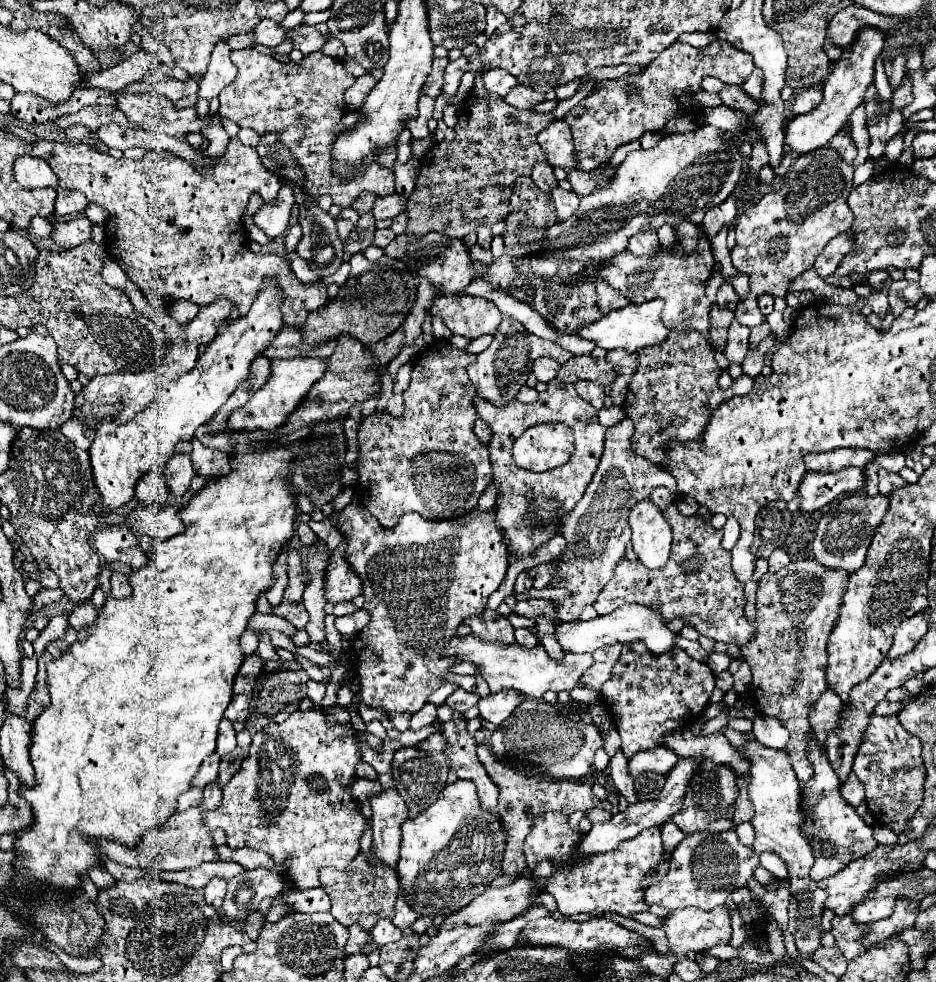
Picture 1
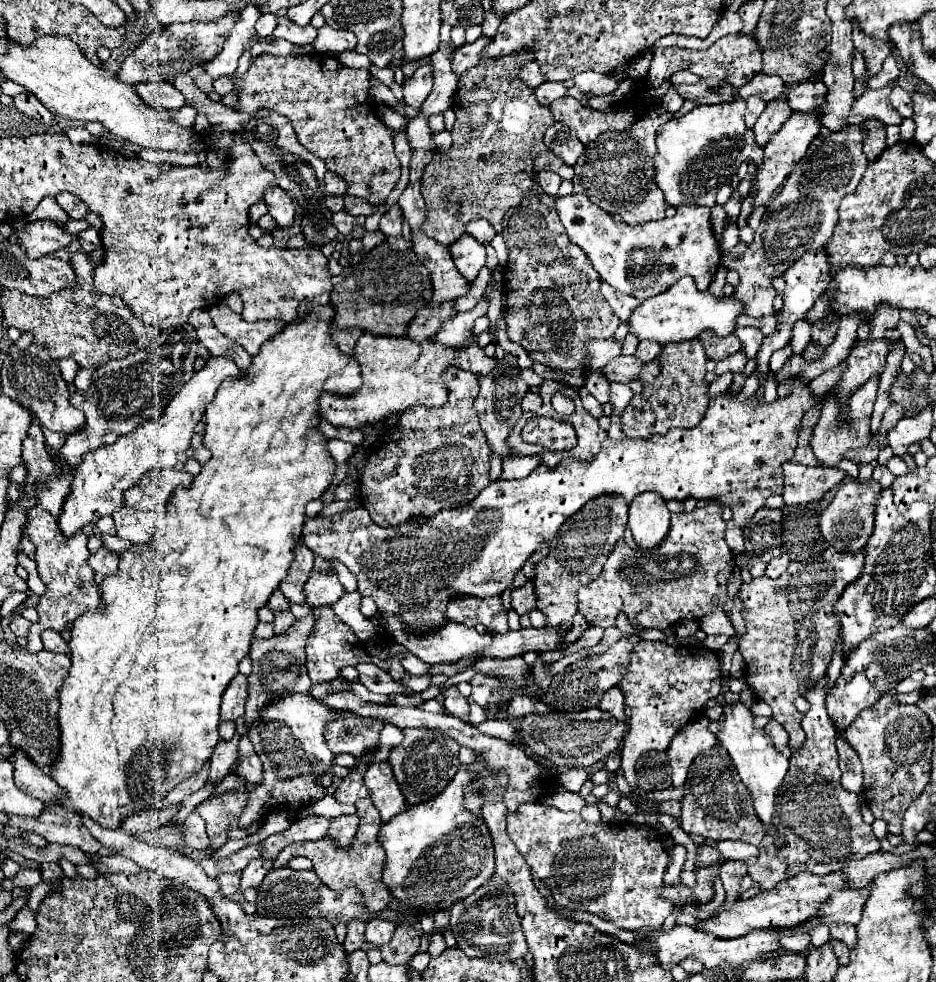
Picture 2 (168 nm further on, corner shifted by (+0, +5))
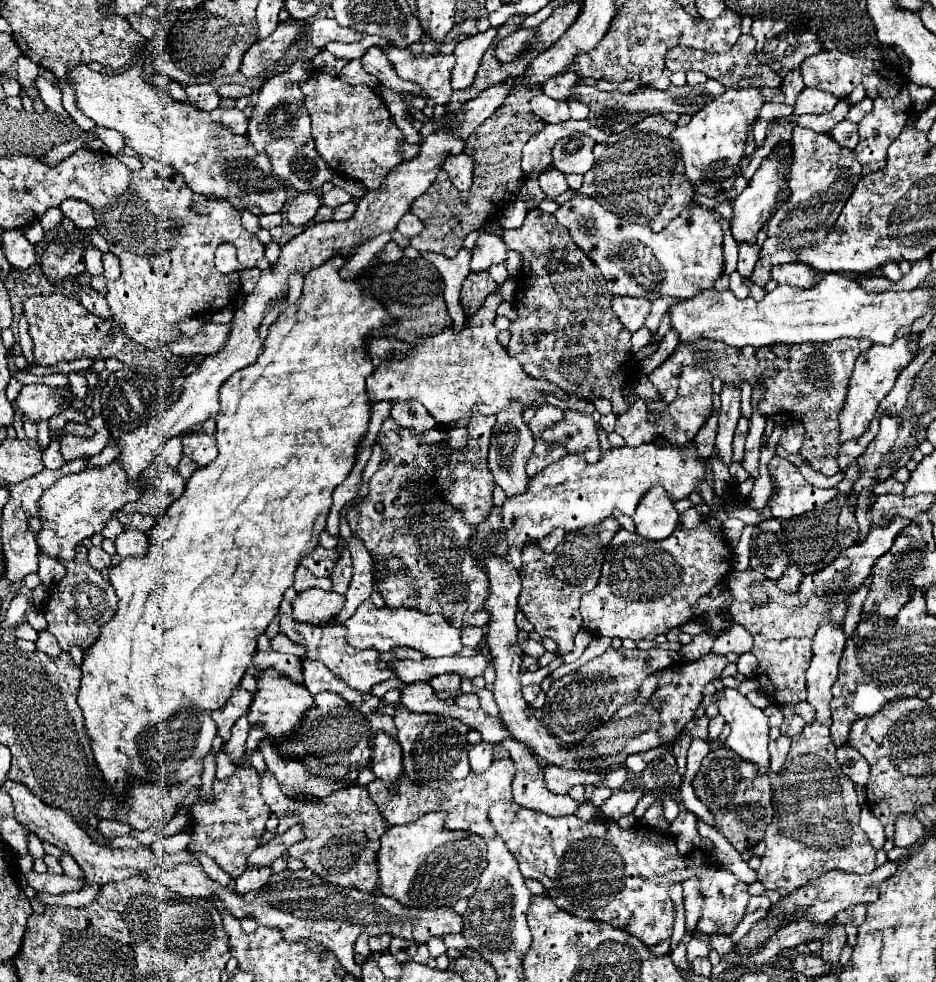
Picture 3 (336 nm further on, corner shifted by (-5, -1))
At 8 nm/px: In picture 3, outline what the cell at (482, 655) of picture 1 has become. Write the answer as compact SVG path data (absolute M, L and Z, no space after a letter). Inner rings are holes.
M371 599L361 603L357 607L355 615L343 623L347 627L345 639L349 639L351 647L357 649L377 649L377 651L391 651L395 647L413 647L427 657L443 657L443 655L457 655L463 645L461 645L461 633L459 629L451 627L443 615L427 615L417 609L391 609L391 607L381 607L377 609Z

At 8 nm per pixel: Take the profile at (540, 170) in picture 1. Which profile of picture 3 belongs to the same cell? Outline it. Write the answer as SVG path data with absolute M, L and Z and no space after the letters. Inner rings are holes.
M547 169L539 175L539 185L543 189L543 193L555 197L555 195L561 195L569 189L567 185L567 179L565 179L565 173L557 171L557 169Z

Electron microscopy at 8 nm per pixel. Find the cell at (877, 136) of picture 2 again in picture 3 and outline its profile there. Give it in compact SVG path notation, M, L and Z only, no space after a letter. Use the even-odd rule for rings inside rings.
M819 51L817 55L809 55L801 63L801 73L807 87L815 87L821 91L829 91L837 97L847 97L857 85L863 85L867 97L873 99L873 109L857 123L859 127L859 143L855 147L857 161L861 163L861 175L871 175L873 171L885 167L885 155L889 143L897 139L905 123L911 115L911 97L909 97L909 79L897 69L885 63L883 59L855 59L841 51Z

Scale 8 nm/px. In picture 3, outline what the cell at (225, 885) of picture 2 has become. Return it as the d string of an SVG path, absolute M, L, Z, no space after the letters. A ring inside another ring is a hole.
M247 867L247 871L235 879L235 891L245 895L249 891L259 891L271 877L271 867Z

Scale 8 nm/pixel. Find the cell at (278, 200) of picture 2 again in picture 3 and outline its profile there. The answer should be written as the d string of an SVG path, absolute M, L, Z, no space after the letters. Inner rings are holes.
M307 191L307 193L299 193L293 203L287 205L287 221L291 225L307 225L309 221L313 221L313 217L317 215L319 207L323 205L321 199L321 191Z

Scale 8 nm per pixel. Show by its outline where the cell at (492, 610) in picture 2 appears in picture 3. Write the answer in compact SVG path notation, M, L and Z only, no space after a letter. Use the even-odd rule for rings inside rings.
M387 417L381 425L381 431L375 439L387 453L387 459L381 463L379 471L369 479L367 493L359 497L357 503L347 505L347 521L357 539L363 541L365 549L373 557L373 581L381 591L385 605L389 607L415 607L423 613L441 613L451 627L465 629L465 627L483 627L489 623L489 613L483 609L485 597L487 597L487 573L485 567L477 567L473 563L473 555L469 555L469 539L473 539L473 525L461 517L461 511L455 511L455 507L449 507L449 503L441 503L441 495L437 495L437 487L433 483L433 475L437 473L437 467L433 467L433 459L429 459L429 447L433 443L419 441L411 435L409 429L399 427L393 417ZM375 503L383 503L383 513L375 511ZM389 557L397 557L405 565L405 575L387 575L385 561Z

